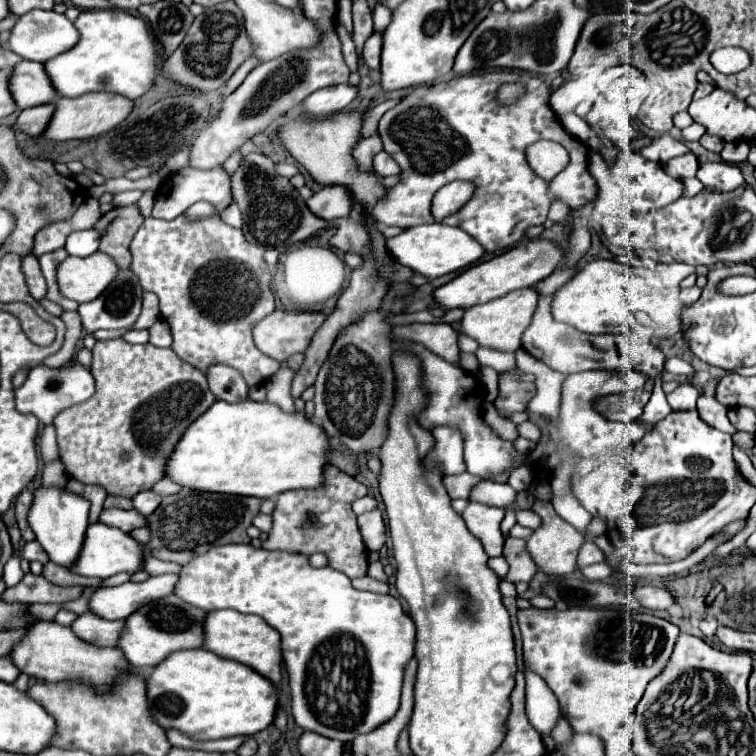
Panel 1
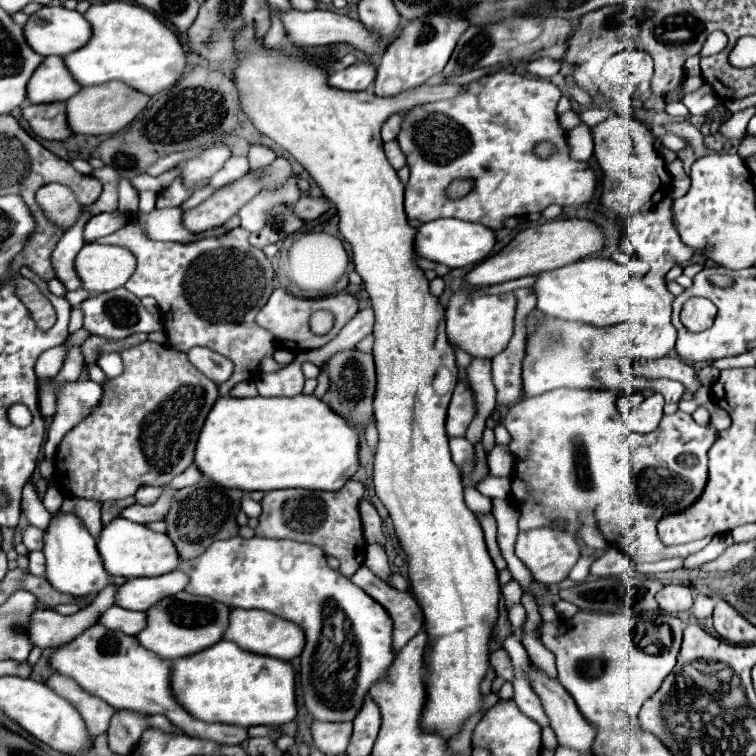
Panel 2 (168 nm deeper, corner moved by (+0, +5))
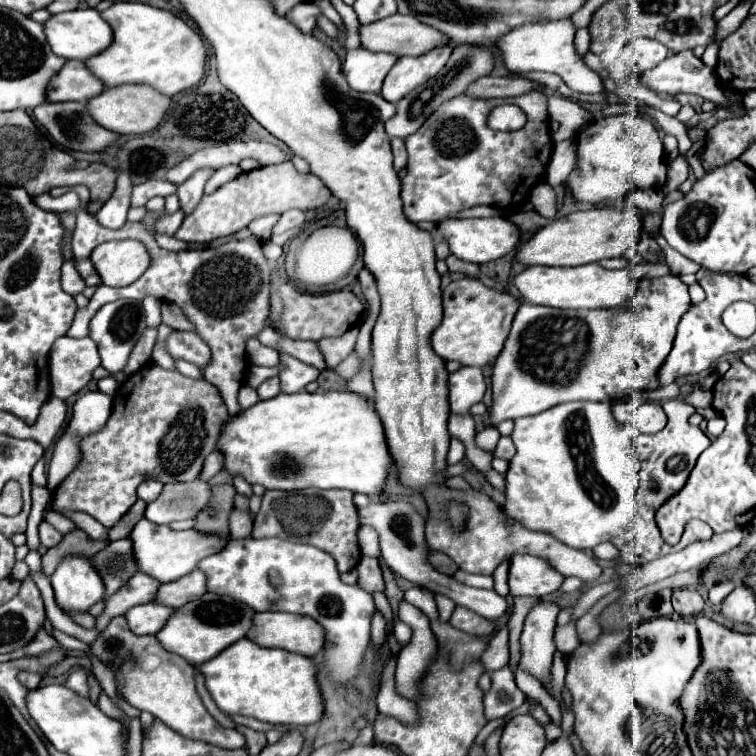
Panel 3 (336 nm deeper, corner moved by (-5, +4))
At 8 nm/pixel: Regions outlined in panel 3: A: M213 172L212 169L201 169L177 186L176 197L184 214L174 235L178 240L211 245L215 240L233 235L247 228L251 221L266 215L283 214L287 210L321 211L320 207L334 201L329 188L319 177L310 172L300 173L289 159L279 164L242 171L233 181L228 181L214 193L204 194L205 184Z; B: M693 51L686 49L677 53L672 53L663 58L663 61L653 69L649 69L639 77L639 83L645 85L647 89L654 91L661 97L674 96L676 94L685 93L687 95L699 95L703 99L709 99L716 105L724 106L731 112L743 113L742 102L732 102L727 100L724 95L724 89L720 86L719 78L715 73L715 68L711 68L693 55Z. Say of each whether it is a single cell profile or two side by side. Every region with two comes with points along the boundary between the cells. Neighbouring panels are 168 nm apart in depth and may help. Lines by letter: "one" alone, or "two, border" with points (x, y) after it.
A: two, border (204, 194), (193, 211), (184, 217)
B: one

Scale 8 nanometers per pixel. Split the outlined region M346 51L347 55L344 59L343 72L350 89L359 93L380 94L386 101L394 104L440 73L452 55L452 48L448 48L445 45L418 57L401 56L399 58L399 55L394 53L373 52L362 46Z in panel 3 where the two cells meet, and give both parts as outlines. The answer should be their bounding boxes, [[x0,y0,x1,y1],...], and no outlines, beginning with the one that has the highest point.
[[380,45,452,103],[343,47,399,94]]

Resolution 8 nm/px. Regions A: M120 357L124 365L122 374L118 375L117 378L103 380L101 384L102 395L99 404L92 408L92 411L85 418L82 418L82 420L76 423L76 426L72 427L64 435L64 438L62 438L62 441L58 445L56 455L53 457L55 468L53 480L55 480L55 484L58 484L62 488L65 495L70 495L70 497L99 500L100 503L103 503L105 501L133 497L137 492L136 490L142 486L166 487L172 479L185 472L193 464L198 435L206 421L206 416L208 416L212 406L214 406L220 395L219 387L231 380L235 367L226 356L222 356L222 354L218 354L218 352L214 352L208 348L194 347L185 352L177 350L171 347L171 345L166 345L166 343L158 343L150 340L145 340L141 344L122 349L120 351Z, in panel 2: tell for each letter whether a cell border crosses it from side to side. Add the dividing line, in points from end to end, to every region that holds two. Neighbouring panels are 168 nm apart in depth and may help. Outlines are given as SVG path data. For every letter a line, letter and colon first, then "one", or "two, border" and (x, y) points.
A: two, border (186, 352), (187, 358), (218, 387)

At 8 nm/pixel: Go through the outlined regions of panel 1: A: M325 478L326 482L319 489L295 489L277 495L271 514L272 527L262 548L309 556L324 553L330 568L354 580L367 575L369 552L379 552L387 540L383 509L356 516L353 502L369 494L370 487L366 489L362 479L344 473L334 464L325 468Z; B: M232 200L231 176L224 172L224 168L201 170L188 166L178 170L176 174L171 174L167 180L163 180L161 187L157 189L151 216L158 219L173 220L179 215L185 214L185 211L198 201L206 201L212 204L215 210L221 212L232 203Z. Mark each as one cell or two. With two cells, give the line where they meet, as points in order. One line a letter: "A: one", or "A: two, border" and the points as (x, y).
A: two, border (357, 516), (356, 521), (363, 543), (369, 551)
B: one

